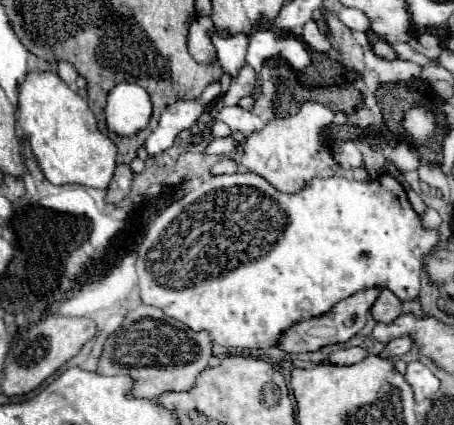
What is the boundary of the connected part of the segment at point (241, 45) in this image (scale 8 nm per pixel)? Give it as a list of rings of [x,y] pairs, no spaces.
[[[209,30],[208,35],[216,48],[220,67],[224,72],[232,74],[232,78],[236,78],[239,69],[245,64],[250,34],[234,34],[230,38],[220,38],[216,32]]]

